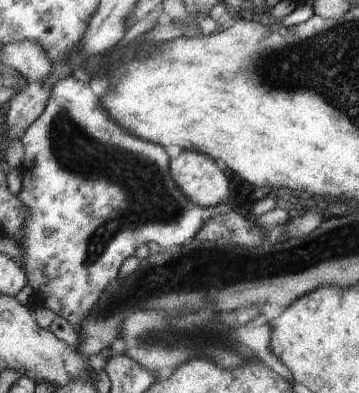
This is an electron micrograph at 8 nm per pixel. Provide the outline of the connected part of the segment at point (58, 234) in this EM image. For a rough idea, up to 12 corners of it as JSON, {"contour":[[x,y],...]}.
{"contour":[[96,86],[21,142],[27,284],[76,331],[122,262],[236,209],[188,200]]}

